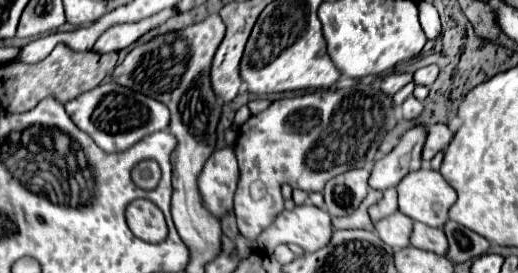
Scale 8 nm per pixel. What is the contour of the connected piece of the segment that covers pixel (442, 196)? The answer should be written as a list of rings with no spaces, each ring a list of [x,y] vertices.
[[[421,168],[407,174],[399,186],[399,210],[417,222],[443,228],[449,208],[455,204],[455,190],[439,170]]]

